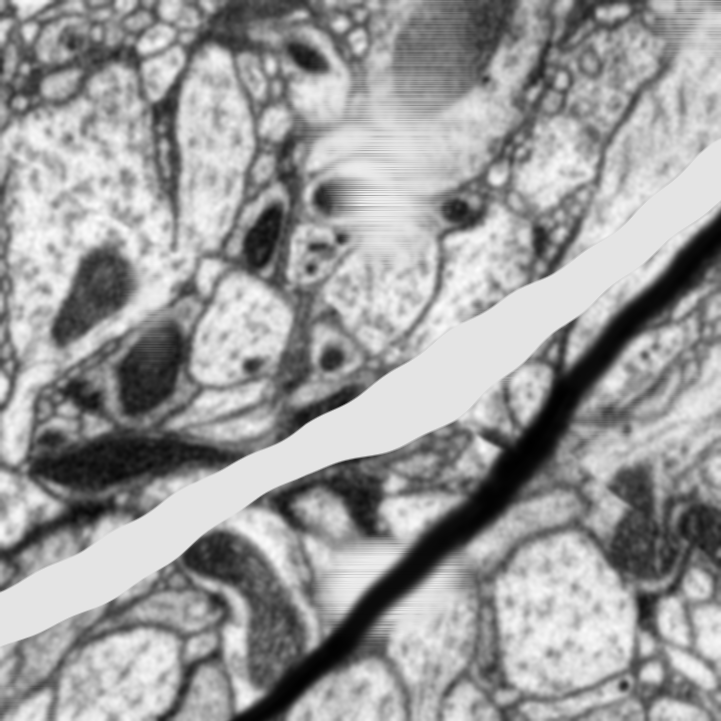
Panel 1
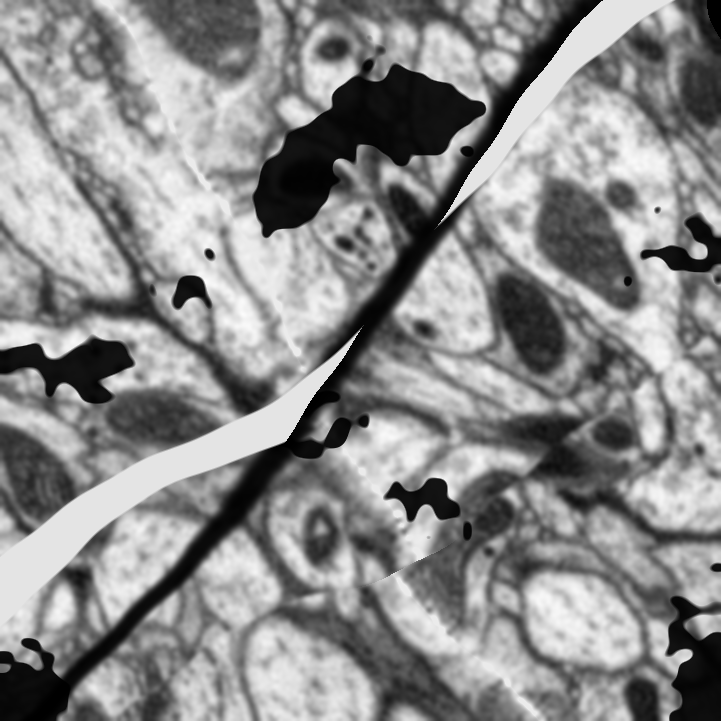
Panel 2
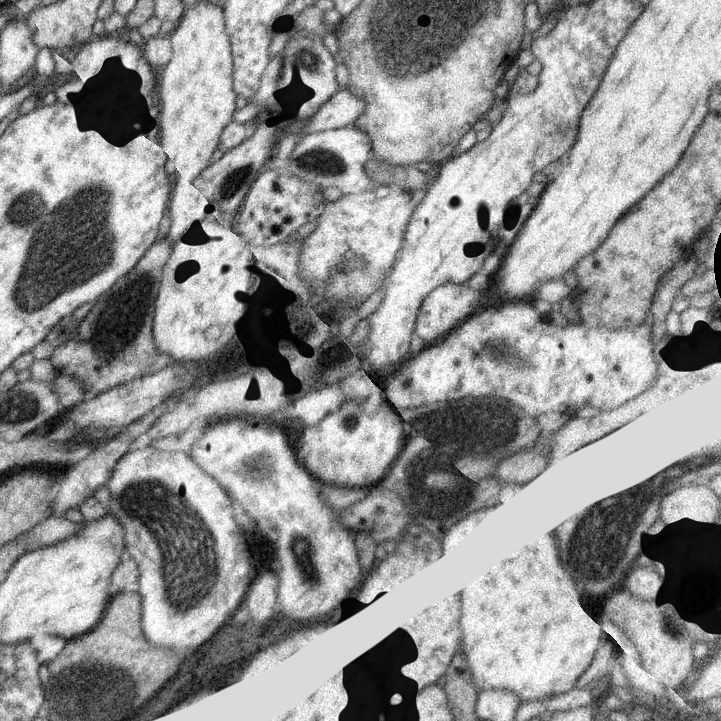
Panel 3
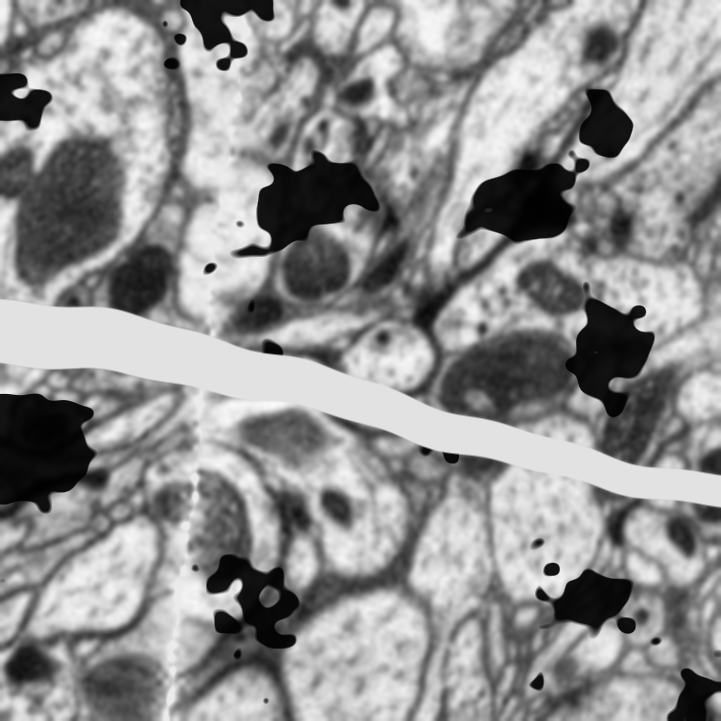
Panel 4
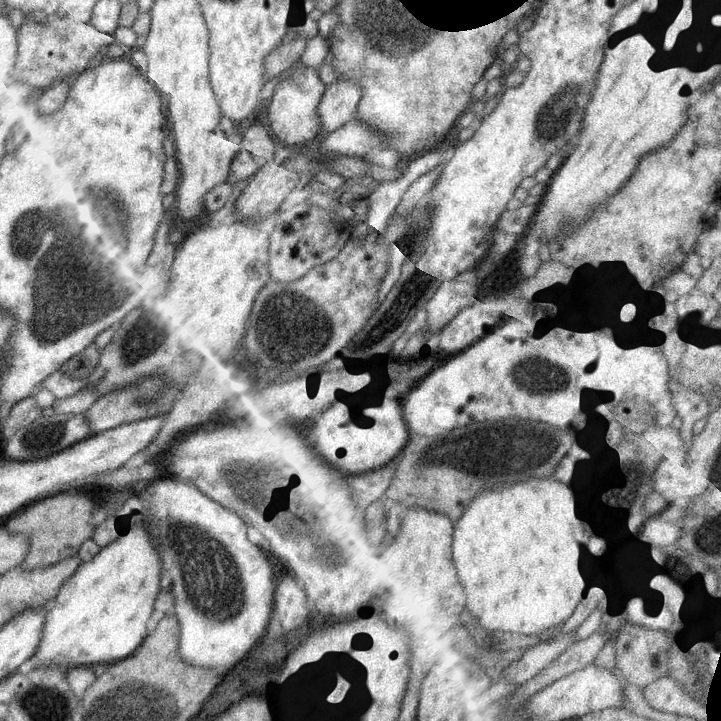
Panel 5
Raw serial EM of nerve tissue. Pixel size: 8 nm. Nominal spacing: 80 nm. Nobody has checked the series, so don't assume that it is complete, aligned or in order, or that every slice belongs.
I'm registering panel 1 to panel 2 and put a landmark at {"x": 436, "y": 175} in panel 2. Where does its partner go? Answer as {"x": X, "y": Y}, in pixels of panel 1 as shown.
{"x": 238, "y": 183}

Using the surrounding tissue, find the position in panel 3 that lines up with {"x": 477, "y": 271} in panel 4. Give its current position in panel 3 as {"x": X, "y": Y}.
{"x": 436, "y": 336}

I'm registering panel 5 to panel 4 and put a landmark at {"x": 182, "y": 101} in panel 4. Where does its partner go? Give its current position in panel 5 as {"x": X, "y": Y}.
{"x": 172, "y": 159}

